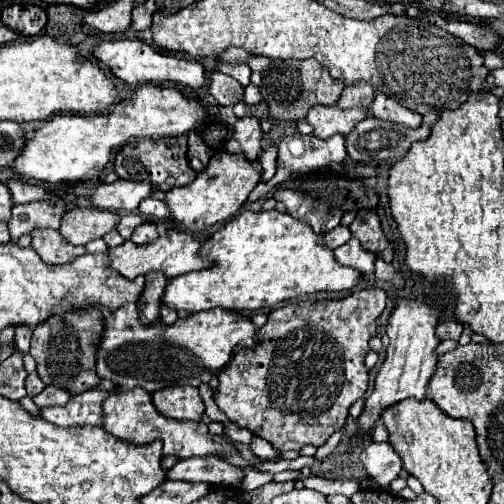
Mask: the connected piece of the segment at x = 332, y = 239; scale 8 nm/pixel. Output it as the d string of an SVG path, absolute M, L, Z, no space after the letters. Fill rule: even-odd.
M337 226L335 230L323 234L323 244L325 244L325 248L335 250L335 248L339 248L341 244L345 244L349 238L351 238L349 230L347 230L345 226Z

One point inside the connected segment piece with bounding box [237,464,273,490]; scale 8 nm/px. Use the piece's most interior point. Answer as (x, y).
(253, 479)

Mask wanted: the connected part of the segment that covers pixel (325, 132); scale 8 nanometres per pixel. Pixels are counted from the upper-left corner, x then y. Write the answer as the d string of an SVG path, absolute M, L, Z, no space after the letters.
M313 106L305 122L313 128L313 136L331 138L335 134L347 136L355 122L367 118L367 110L339 110L339 106Z

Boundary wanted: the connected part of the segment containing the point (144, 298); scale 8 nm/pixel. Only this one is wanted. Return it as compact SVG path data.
M149 272L145 276L145 288L139 296L139 316L141 322L151 324L153 320L159 320L159 298L163 294L163 288L167 284L167 278L159 272Z

